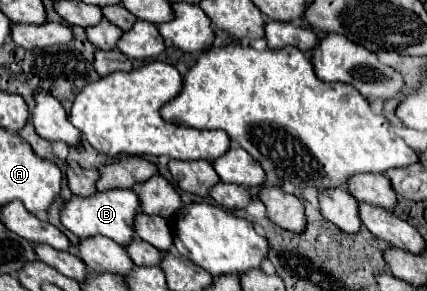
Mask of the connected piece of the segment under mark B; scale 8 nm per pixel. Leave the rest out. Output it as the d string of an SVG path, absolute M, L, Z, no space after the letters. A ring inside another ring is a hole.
M112 189L104 193L96 193L92 197L74 197L64 209L62 209L62 225L70 229L80 239L88 239L94 235L104 235L114 239L120 245L128 245L136 239L136 229L132 229L132 221L136 221L140 213L140 201L134 191L130 189Z

